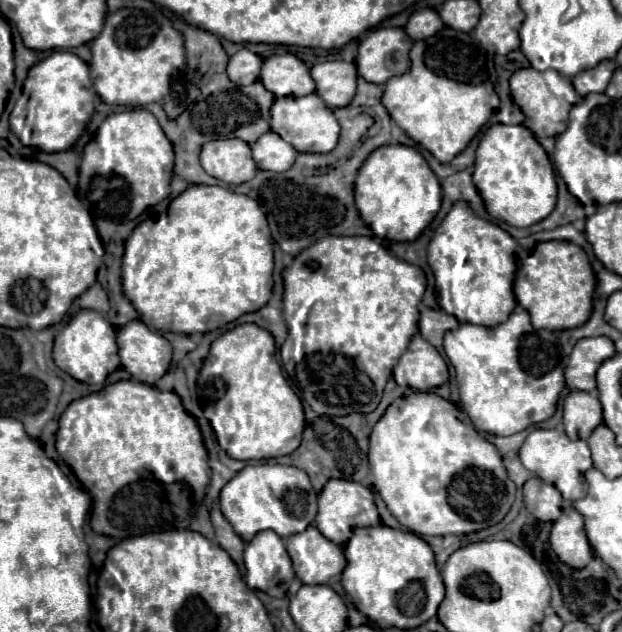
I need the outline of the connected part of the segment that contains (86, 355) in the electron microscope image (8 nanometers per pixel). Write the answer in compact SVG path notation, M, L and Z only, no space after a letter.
M80 310L70 324L56 334L54 350L52 350L54 364L84 384L104 384L106 376L120 366L118 348L116 348L116 330L110 322L106 322L94 310Z

